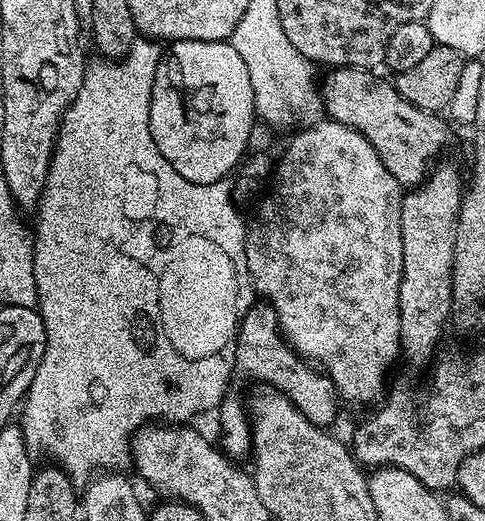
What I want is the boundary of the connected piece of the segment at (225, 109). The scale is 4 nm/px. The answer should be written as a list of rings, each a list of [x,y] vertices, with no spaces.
[[[175,40],[168,45],[155,74],[149,125],[155,138],[155,146],[159,146],[159,154],[163,154],[163,158],[167,158],[171,166],[175,166],[179,174],[183,174],[183,178],[200,184],[226,179],[242,163],[254,123],[251,78],[247,75],[243,58],[239,58],[232,42]]]

